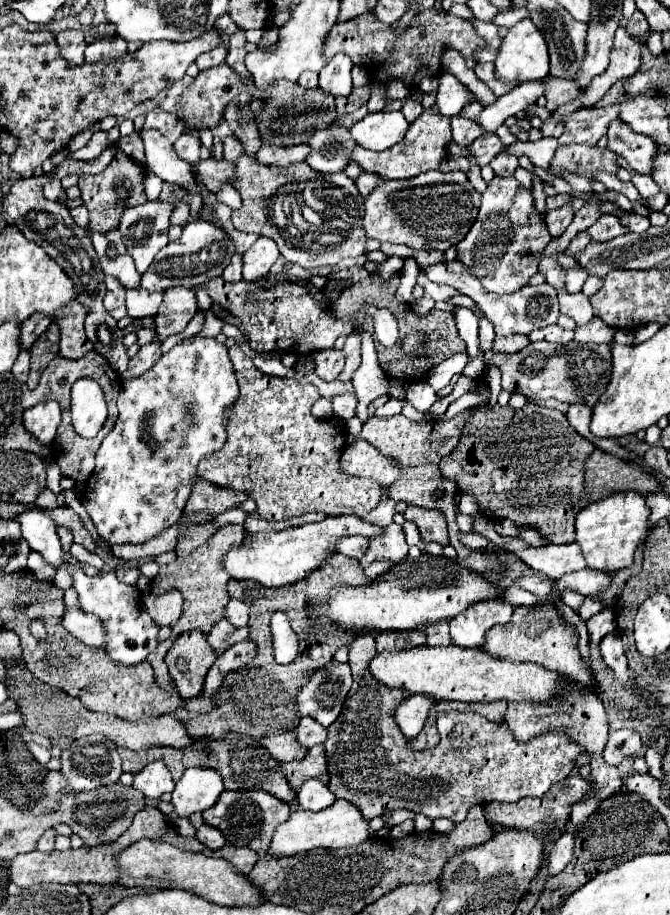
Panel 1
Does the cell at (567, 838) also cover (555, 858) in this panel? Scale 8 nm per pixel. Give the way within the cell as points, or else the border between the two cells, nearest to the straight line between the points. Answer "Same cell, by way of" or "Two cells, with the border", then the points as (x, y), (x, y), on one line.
Same cell, by way of (560, 848)

